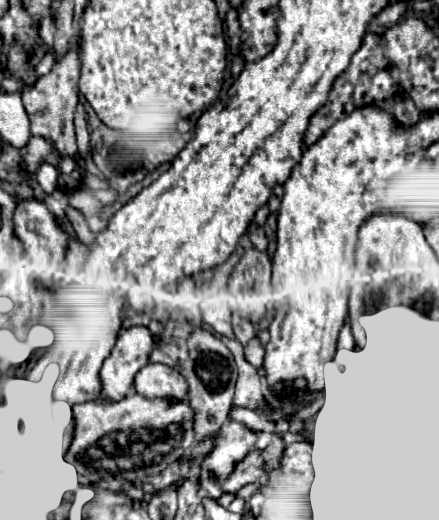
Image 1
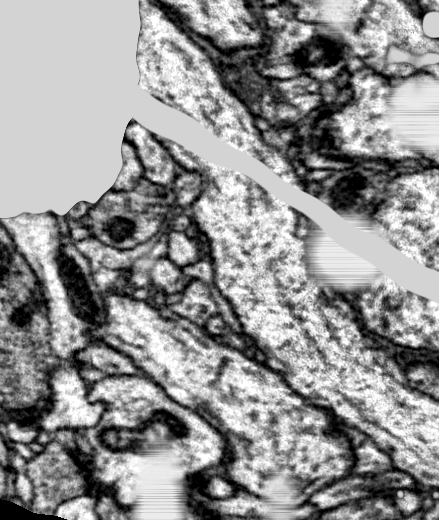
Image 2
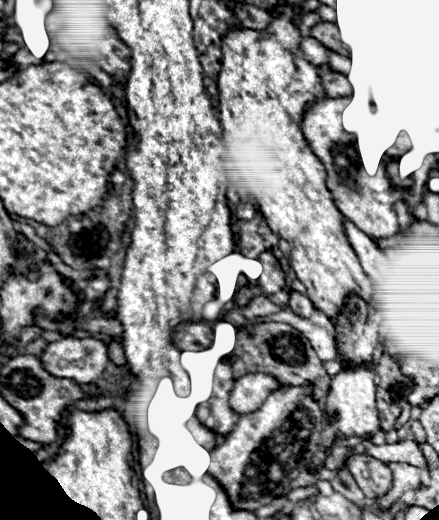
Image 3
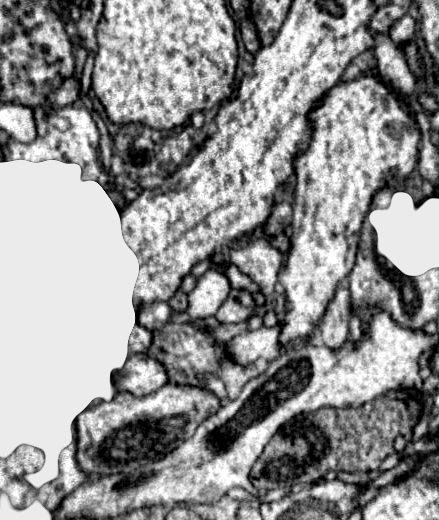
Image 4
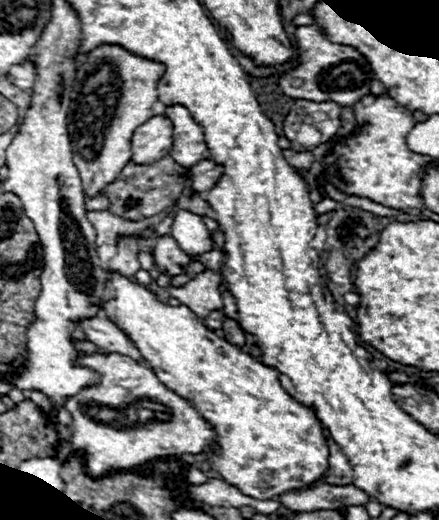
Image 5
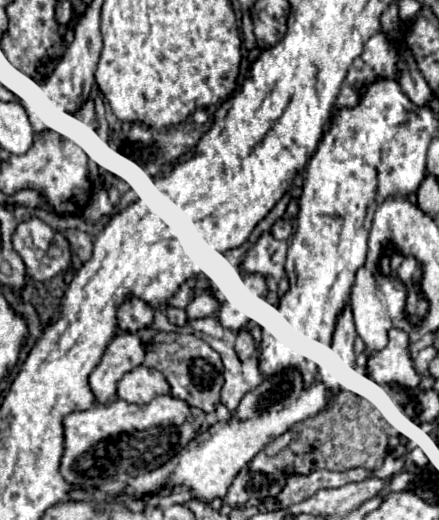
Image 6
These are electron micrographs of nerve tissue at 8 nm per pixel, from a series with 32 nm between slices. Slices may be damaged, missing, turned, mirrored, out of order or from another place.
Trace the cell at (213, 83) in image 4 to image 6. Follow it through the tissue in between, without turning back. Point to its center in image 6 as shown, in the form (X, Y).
(172, 44)

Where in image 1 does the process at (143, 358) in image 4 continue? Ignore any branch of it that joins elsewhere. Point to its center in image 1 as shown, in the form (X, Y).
(154, 381)

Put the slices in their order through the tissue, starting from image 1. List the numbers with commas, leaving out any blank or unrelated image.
1, 3, 6, 2, 5, 4

